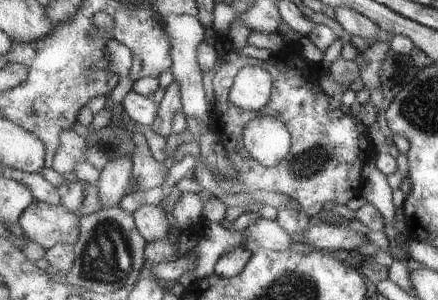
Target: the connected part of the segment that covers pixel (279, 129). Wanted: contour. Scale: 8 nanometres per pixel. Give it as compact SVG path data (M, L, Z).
M271 116L253 118L245 125L240 142L253 160L269 168L283 161L292 146L286 126Z

